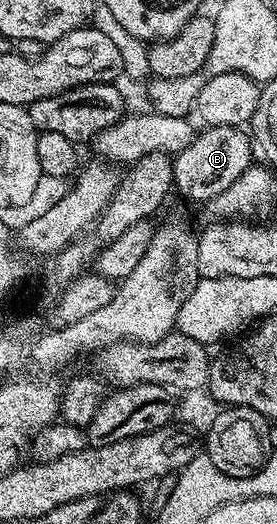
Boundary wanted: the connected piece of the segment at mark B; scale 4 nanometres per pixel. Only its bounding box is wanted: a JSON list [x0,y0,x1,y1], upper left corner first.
[172,125,256,205]

